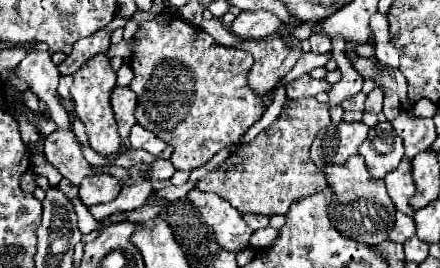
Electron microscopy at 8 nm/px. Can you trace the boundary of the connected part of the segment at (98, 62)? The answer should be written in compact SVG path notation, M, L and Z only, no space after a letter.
M99 53L99 55L87 59L79 67L79 71L73 73L73 77L75 77L75 81L71 85L71 97L75 103L75 113L85 123L85 131L87 131L91 147L105 157L115 155L121 149L121 139L117 133L117 123L113 119L111 103L109 103L111 89L115 87L115 71L111 67L111 59L107 57L107 53Z

